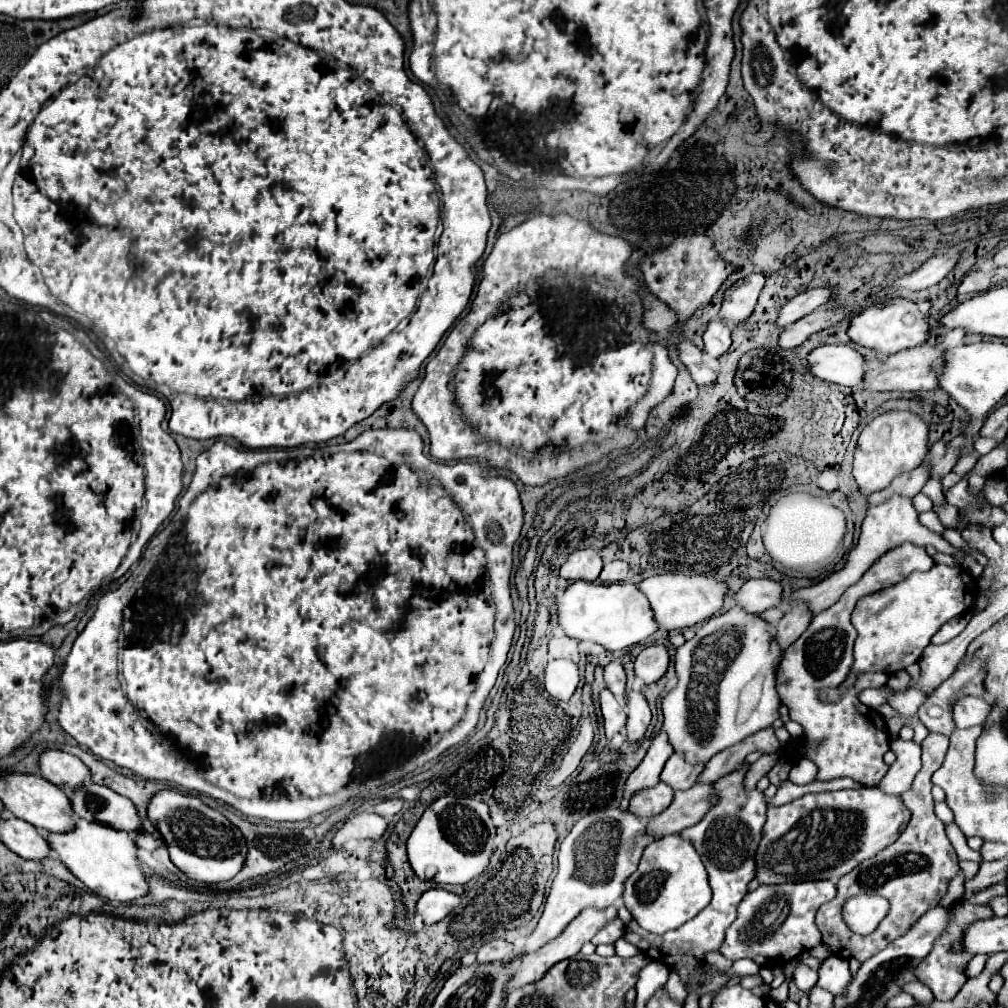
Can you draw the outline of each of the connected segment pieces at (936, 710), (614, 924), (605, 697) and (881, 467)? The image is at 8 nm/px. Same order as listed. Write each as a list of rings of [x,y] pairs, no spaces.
[[[981,647],[973,653],[973,659],[971,661],[963,661],[957,665],[955,673],[945,679],[927,699],[925,703],[919,707],[919,719],[921,723],[929,729],[929,731],[939,731],[941,735],[951,735],[953,729],[955,729],[955,723],[953,723],[953,701],[959,701],[961,697],[983,697],[985,695],[985,685],[983,685],[983,679],[985,679],[985,659],[989,655],[989,649],[987,647]]]
[[[615,919],[615,921],[611,921],[607,927],[603,927],[603,929],[591,939],[591,943],[615,943],[623,933],[625,933],[625,925],[623,925],[619,919]]]
[[[609,689],[601,691],[601,713],[605,719],[605,735],[607,735],[607,739],[611,739],[615,733],[619,733],[625,727],[627,715],[619,707],[619,703],[615,701],[615,697]]]
[[[889,411],[875,417],[859,435],[859,445],[855,449],[853,477],[863,495],[881,491],[901,473],[919,467],[927,455],[927,423],[909,411]]]

